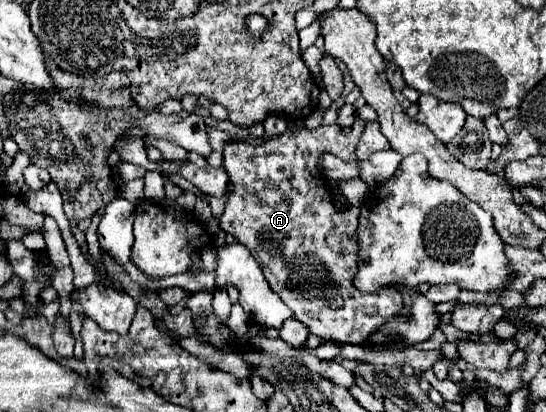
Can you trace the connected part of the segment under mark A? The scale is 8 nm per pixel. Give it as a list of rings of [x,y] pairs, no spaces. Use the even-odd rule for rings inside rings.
[[[356,118],[352,126],[350,134],[343,134],[343,130],[337,126],[337,124],[331,124],[331,126],[321,126],[317,130],[297,130],[297,132],[289,132],[289,134],[283,134],[279,138],[273,138],[265,144],[249,144],[249,142],[243,142],[243,140],[231,140],[229,144],[225,144],[223,148],[223,166],[229,174],[229,184],[231,184],[231,192],[229,192],[229,198],[225,202],[225,210],[219,218],[219,226],[221,230],[225,230],[227,234],[235,236],[241,244],[245,244],[251,254],[255,256],[255,260],[261,264],[261,270],[263,270],[263,276],[267,280],[267,284],[271,286],[273,292],[277,292],[281,296],[281,300],[285,304],[289,304],[289,308],[295,312],[295,318],[299,322],[303,322],[311,334],[323,338],[323,340],[331,340],[331,342],[347,342],[347,344],[357,344],[361,342],[361,338],[365,338],[365,334],[371,334],[373,330],[377,330],[377,326],[381,326],[381,322],[385,322],[385,318],[391,318],[393,314],[397,314],[397,310],[403,308],[403,300],[401,300],[401,294],[397,290],[381,290],[377,294],[361,294],[357,292],[357,288],[351,284],[353,280],[353,274],[357,272],[357,264],[355,264],[355,254],[357,254],[357,236],[355,236],[355,228],[357,228],[357,214],[359,214],[359,208],[357,206],[339,206],[337,200],[333,198],[333,190],[329,188],[329,180],[321,174],[319,170],[319,154],[322,152],[329,152],[337,157],[340,157],[347,162],[355,162],[357,156],[355,154],[356,146],[359,142],[363,128],[365,127],[365,121],[361,118]]]

